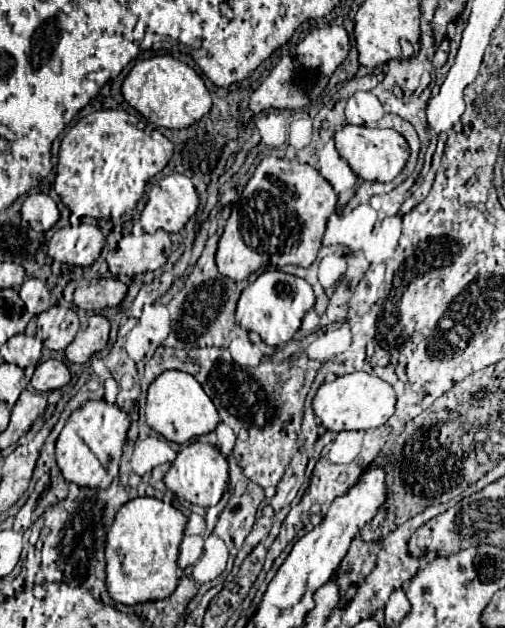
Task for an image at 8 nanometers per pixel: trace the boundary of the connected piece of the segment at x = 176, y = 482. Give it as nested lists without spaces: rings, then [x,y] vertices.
[[[193,441],[189,445],[185,445],[175,461],[171,463],[171,469],[165,475],[165,485],[169,491],[173,491],[179,499],[185,499],[193,505],[201,505],[201,507],[211,507],[217,505],[219,499],[223,497],[223,491],[227,487],[229,481],[229,463],[227,457],[221,455],[221,451],[209,443],[199,443]]]

